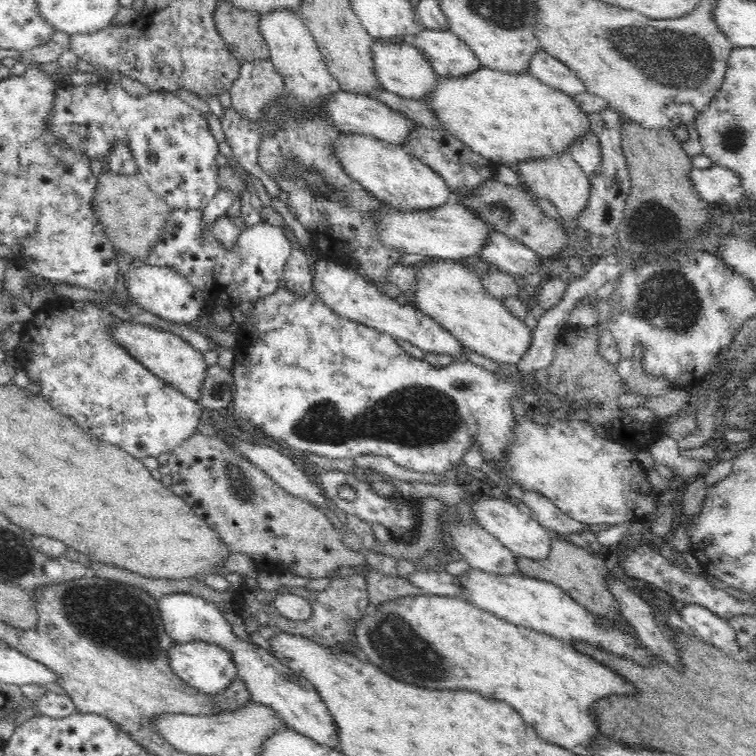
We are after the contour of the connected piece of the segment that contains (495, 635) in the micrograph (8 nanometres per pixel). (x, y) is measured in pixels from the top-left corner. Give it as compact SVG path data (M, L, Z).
M420 593L414 596L405 596L395 600L385 601L382 604L375 606L369 603L367 610L355 622L353 633L356 637L355 642L358 643L358 651L371 663L374 663L378 668L382 668L386 674L394 676L396 680L402 682L410 682L416 686L428 686L428 688L466 688L466 690L474 690L480 692L484 696L496 696L498 700L504 700L506 704L510 704L516 712L520 712L520 716L528 722L528 724L536 724L536 732L540 734L542 740L558 745L564 749L572 751L575 746L583 745L589 748L591 742L597 737L599 726L597 720L590 714L591 704L598 699L607 697L608 695L635 695L635 686L628 682L623 676L616 674L609 666L604 666L601 662L594 660L587 654L578 652L570 642L561 641L551 637L550 635L539 633L537 630L526 628L525 626L515 625L503 618L497 617L490 612L476 608L464 598L445 597L440 595L430 595Z

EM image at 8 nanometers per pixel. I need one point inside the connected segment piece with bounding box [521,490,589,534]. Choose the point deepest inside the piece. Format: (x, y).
(540, 508)

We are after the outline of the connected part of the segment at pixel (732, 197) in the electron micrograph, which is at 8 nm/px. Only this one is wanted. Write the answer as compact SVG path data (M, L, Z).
M713 165L706 169L694 167L689 174L697 195L709 204L719 203L741 207L745 190L741 178L732 170Z

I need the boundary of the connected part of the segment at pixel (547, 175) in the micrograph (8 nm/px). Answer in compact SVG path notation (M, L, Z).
M568 153L548 156L548 158L532 158L514 164L520 172L519 178L524 182L524 187L532 191L535 196L547 198L556 206L560 218L564 223L573 225L579 214L586 208L590 196L590 181L580 165Z

